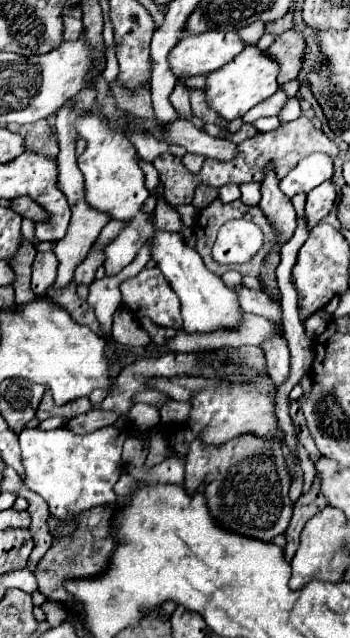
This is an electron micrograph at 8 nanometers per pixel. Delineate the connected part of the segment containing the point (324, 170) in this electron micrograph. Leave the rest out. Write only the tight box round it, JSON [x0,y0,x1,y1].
[280,153,334,197]

